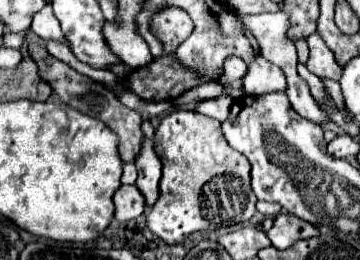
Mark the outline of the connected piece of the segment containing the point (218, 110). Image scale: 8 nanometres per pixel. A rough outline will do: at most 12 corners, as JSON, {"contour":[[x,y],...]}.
{"contour":[[228,96],[196,102],[196,112],[224,122],[232,106]]}

